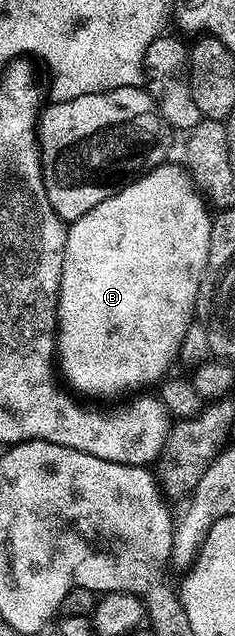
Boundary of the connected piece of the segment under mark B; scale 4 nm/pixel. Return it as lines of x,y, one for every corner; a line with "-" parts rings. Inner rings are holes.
183,165
155,166
153,170
135,178
128,186
123,186
114,196
102,200
86,216
82,216
77,222
68,226
68,239
64,250
64,263
62,264
62,276
60,277
60,308
58,311
58,366
63,377
68,377
67,385
77,391
85,390
88,394
118,394
122,390
136,392
148,385
159,383
169,373
168,370
180,356
182,336
186,336
186,328
194,320
196,312
196,297
200,291
200,281
204,279
206,260
210,252
210,228
212,227
213,215
208,214
209,207
196,183
192,181
191,174

